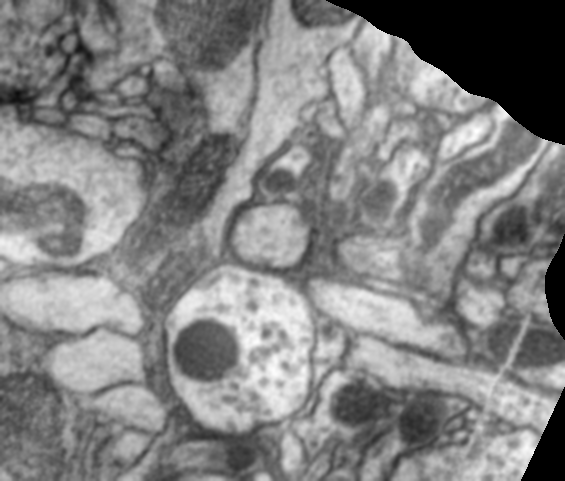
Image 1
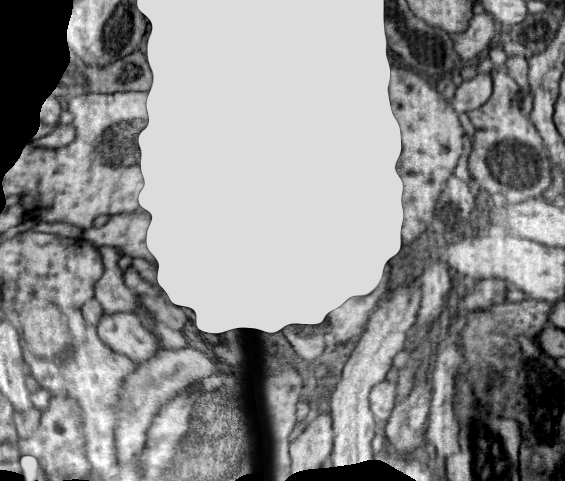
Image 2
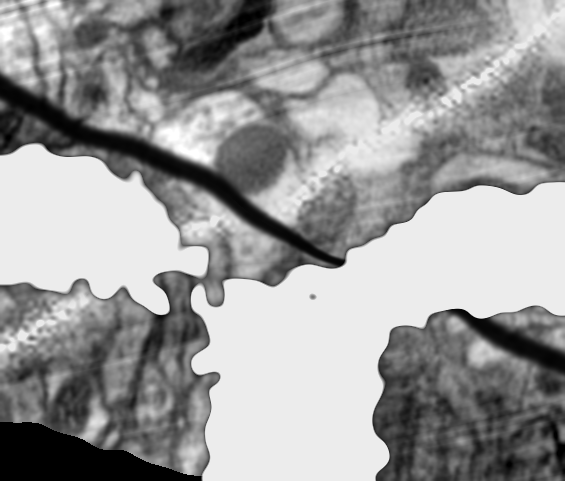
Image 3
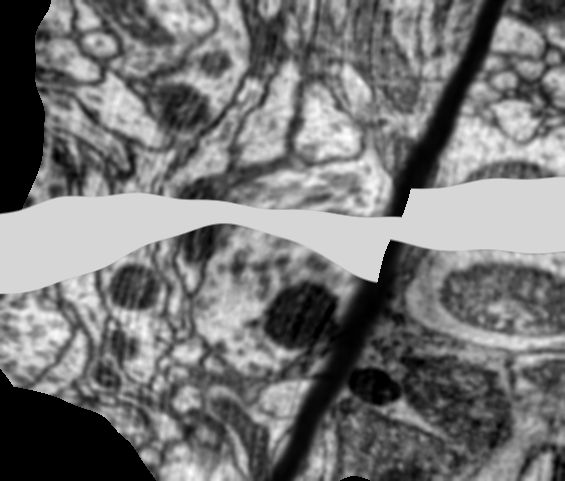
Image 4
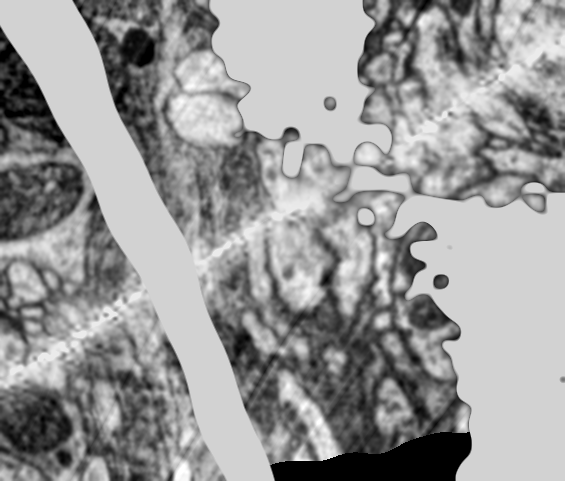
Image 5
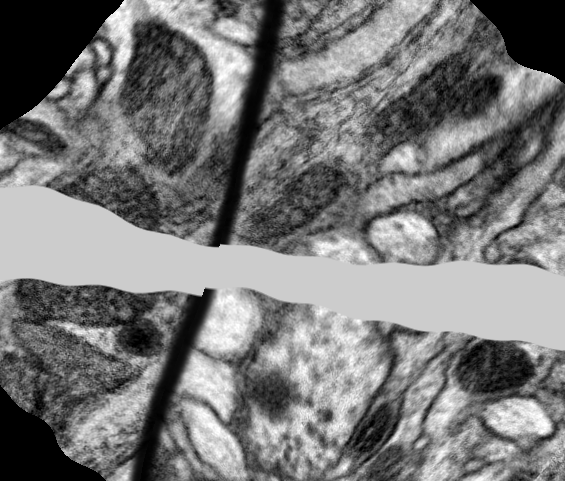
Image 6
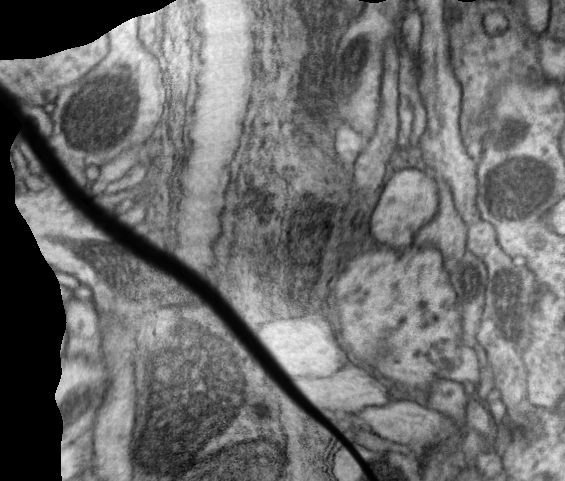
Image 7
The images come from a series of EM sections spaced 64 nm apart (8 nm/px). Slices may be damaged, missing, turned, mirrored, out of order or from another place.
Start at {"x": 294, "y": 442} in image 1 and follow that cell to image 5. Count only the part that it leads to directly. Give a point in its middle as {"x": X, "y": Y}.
{"x": 378, "y": 68}

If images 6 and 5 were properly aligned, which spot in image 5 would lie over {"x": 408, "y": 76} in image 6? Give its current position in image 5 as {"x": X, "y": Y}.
{"x": 182, "y": 405}

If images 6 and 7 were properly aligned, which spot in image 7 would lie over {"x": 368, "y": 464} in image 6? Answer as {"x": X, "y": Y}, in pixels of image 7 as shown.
{"x": 489, "y": 291}

